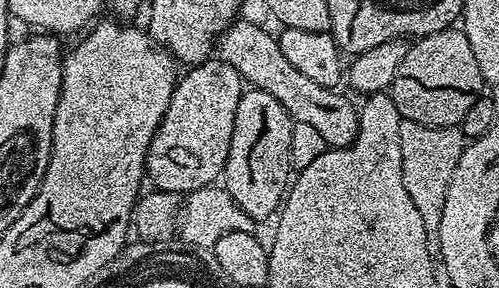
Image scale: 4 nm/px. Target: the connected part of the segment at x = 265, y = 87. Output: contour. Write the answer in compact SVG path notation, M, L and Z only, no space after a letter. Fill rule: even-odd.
M235 20L218 39L217 57L232 64L232 68L236 68L236 72L242 77L243 83L249 84L253 89L268 92L268 96L276 96L276 100L284 104L295 123L303 122L316 128L326 141L327 147L351 146L358 135L359 107L353 106L344 95L337 94L337 89L316 84L316 80L303 76L294 65L288 64L273 33L270 35L264 27L257 26L254 22L242 21Z

